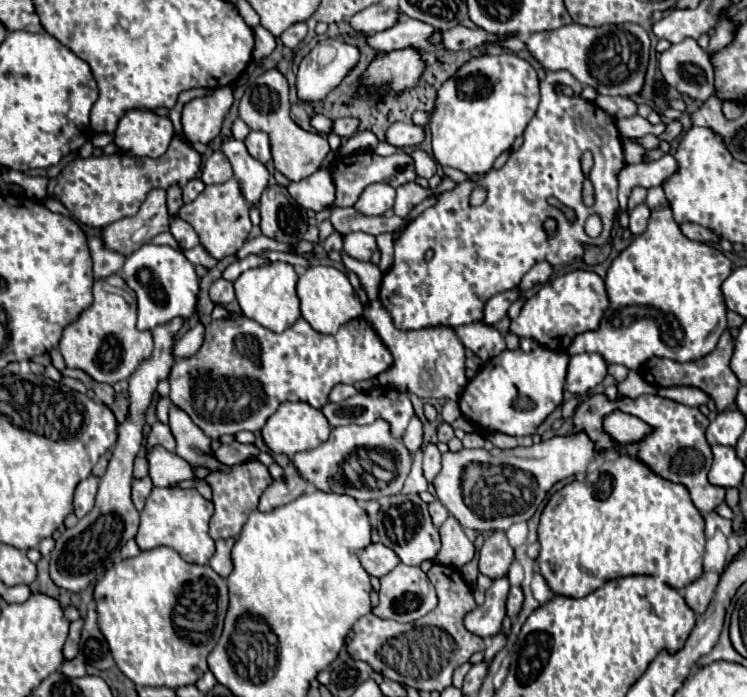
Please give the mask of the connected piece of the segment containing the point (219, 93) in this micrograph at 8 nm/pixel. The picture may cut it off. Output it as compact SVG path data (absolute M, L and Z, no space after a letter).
M216 88L210 98L190 100L182 110L182 128L190 142L210 144L222 130L222 122L234 102L232 88Z

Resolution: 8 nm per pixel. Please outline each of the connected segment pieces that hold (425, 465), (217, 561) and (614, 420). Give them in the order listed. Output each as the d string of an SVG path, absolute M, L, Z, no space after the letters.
M428 444L424 450L424 462L422 462L422 470L424 470L424 478L428 482L432 482L436 478L436 474L440 472L440 452L434 444Z
M234 538L216 540L216 552L210 558L210 568L222 578L228 578L232 572L231 550L235 542Z
M612 412L604 420L604 430L616 442L628 444L628 442L642 440L650 432L650 426L644 424L642 420L638 420L636 416L630 416L630 414L624 414L624 412Z

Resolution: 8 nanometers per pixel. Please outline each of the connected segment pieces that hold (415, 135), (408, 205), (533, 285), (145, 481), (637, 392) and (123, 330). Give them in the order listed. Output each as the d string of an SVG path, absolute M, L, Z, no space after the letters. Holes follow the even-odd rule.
M396 122L386 130L386 142L396 148L418 146L422 140L424 140L422 128L410 124L410 122Z
M449 178L442 179L442 182L436 188L422 188L416 182L408 182L402 184L400 188L396 188L396 202L394 202L394 214L404 218L410 214L410 210L414 206L418 206L422 200L438 196L448 191L448 188L454 188L455 182Z
M538 262L538 264L534 264L534 266L524 274L524 278L520 280L520 284L518 284L520 292L532 292L532 290L536 290L538 286L542 286L542 284L550 278L550 274L552 274L552 266L550 266L548 262Z
M150 476L132 482L132 500L134 500L134 506L136 506L138 512L144 508L144 502L146 502L150 490L152 490L152 480L150 480Z
M630 370L626 380L618 384L618 396L630 396L638 398L642 394L656 394L656 386L648 384L636 370Z
M118 274L96 280L94 302L78 316L76 322L64 328L64 334L60 338L60 354L64 356L66 366L80 368L96 382L104 384L126 380L154 350L152 332L136 328L136 306L136 294ZM116 288L124 290L124 294L116 294Z

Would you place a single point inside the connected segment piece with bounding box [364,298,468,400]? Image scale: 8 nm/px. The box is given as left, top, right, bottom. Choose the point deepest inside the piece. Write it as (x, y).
(429, 362)

